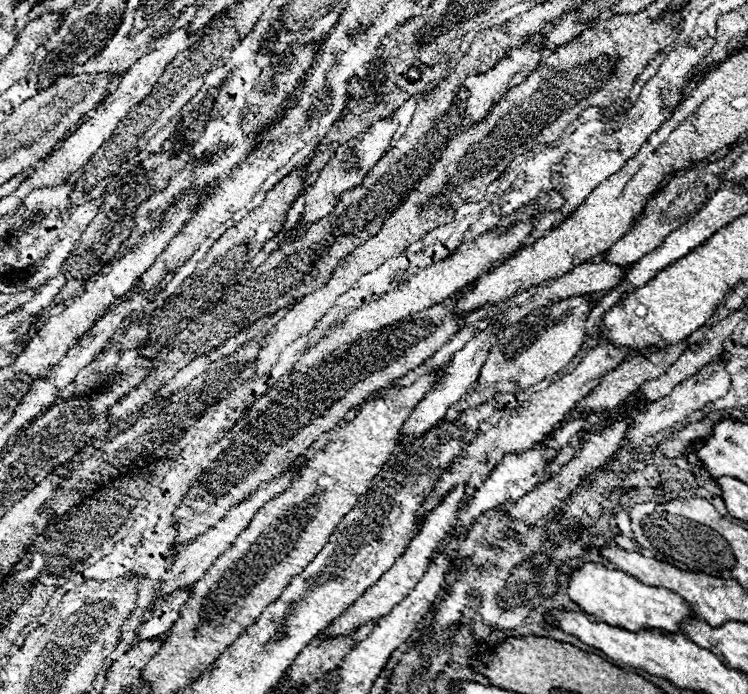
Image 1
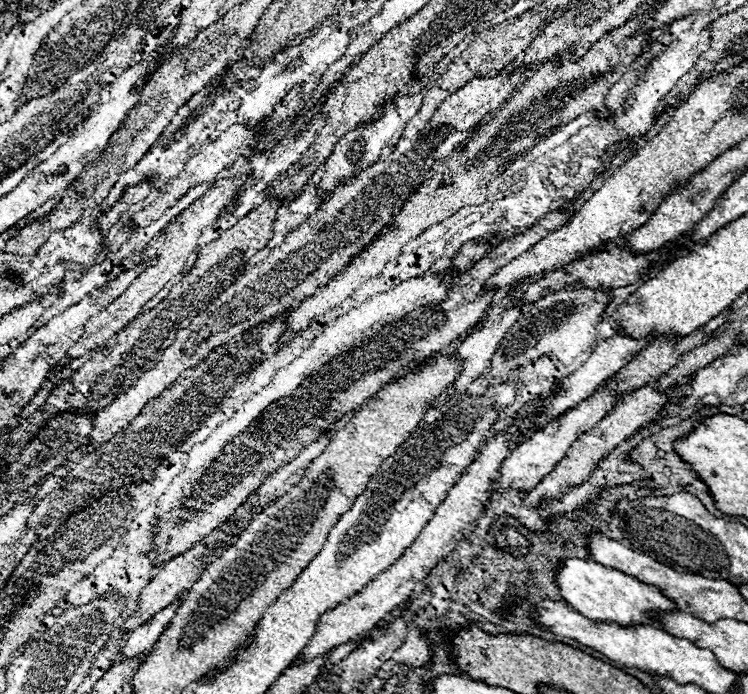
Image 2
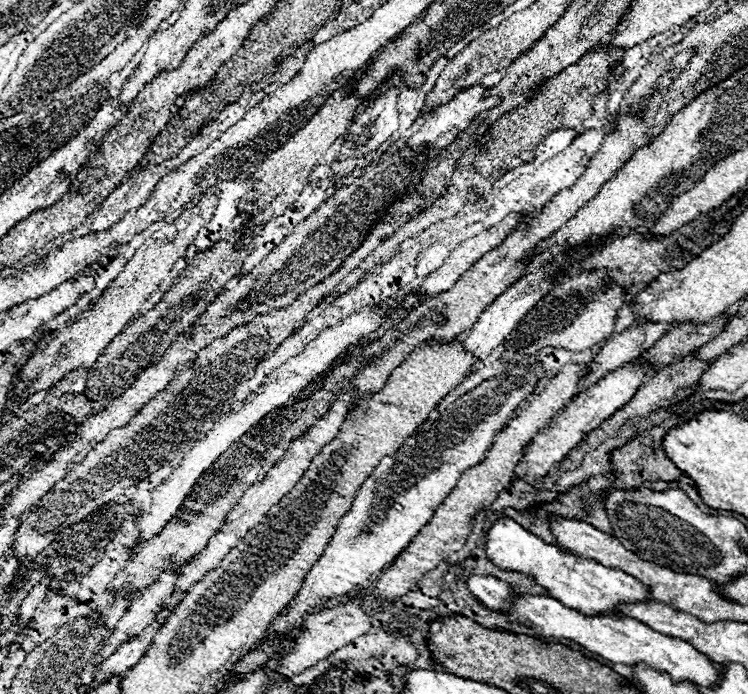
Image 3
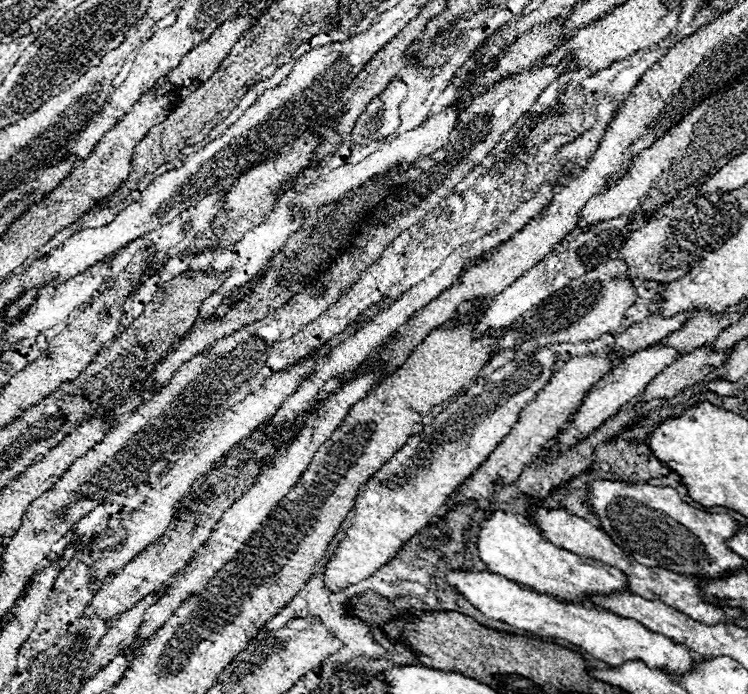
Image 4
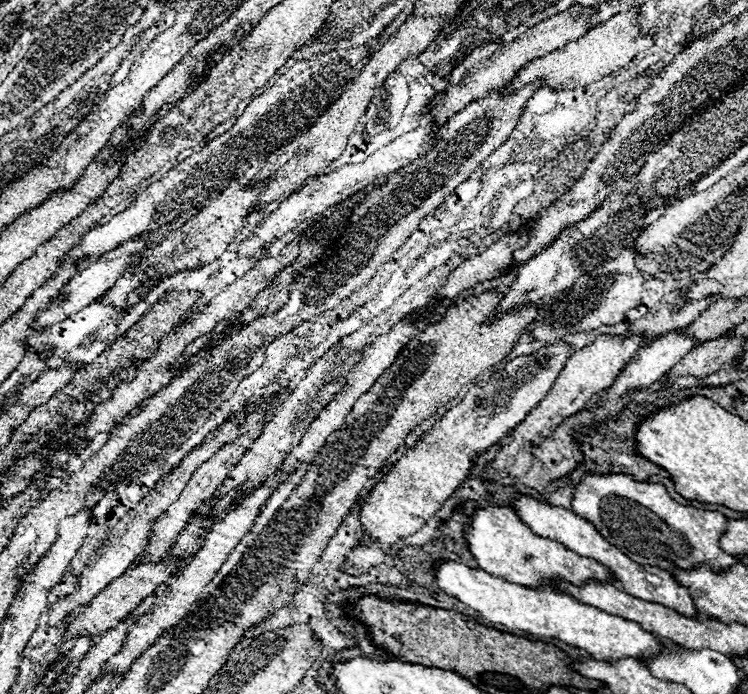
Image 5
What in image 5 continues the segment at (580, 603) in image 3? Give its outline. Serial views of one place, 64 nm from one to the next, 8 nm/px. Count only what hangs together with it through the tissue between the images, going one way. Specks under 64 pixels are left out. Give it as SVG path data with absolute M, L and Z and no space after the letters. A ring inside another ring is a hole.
M500 506L476 508L474 514L470 514L464 522L464 536L468 542L470 554L474 556L474 560L482 570L486 570L488 574L508 578L510 582L516 582L522 586L530 586L530 588L550 586L552 578L570 580L572 584L582 584L582 580L586 578L608 580L608 582L614 580L610 572L602 568L602 564L598 564L596 560L582 558L566 550L562 544L534 534L526 524L518 520L518 516L510 508L500 508Z

